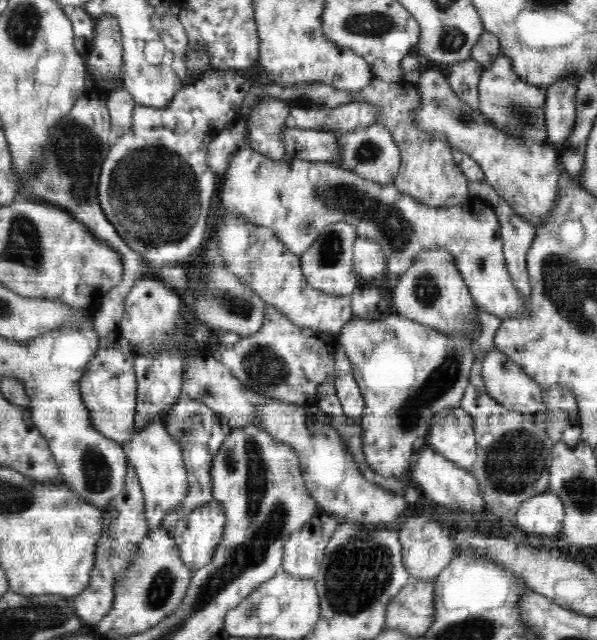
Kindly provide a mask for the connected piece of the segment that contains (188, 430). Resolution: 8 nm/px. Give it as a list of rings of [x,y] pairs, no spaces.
[[[184,393],[178,398],[178,401],[173,406],[170,406],[163,415],[162,423],[165,425],[169,435],[178,441],[180,449],[182,450],[182,458],[184,458],[184,466],[188,472],[188,493],[182,499],[182,503],[172,509],[162,521],[159,527],[168,530],[171,533],[174,524],[183,517],[190,515],[197,507],[212,501],[212,461],[216,457],[216,453],[222,443],[226,441],[231,429],[221,423],[219,415],[211,410],[205,403],[196,401]]]

